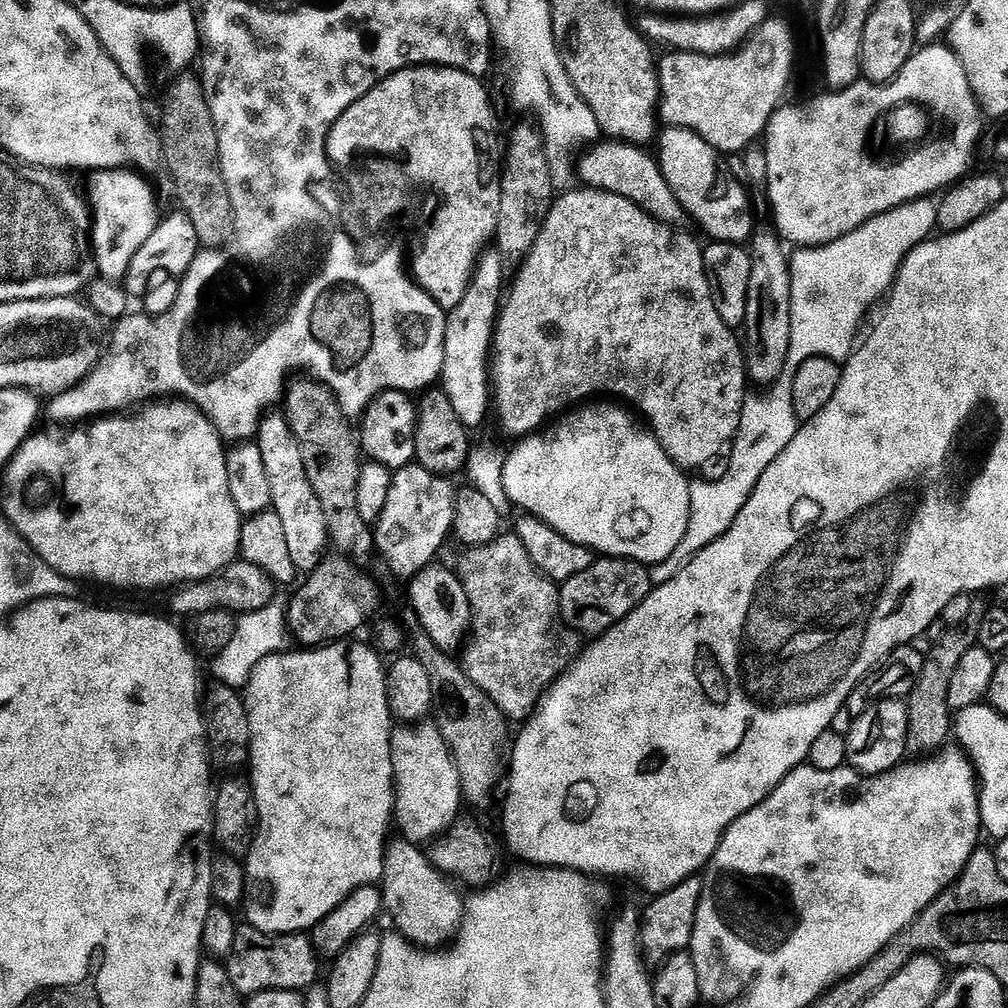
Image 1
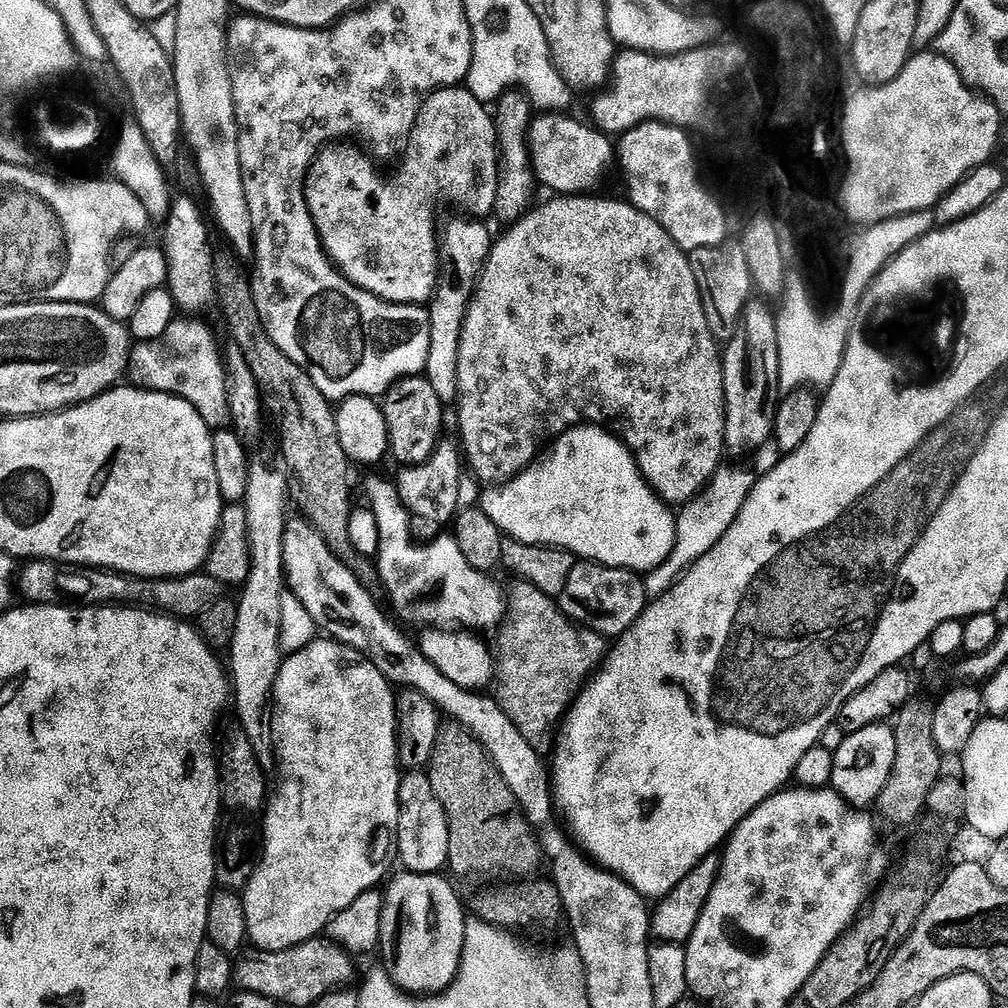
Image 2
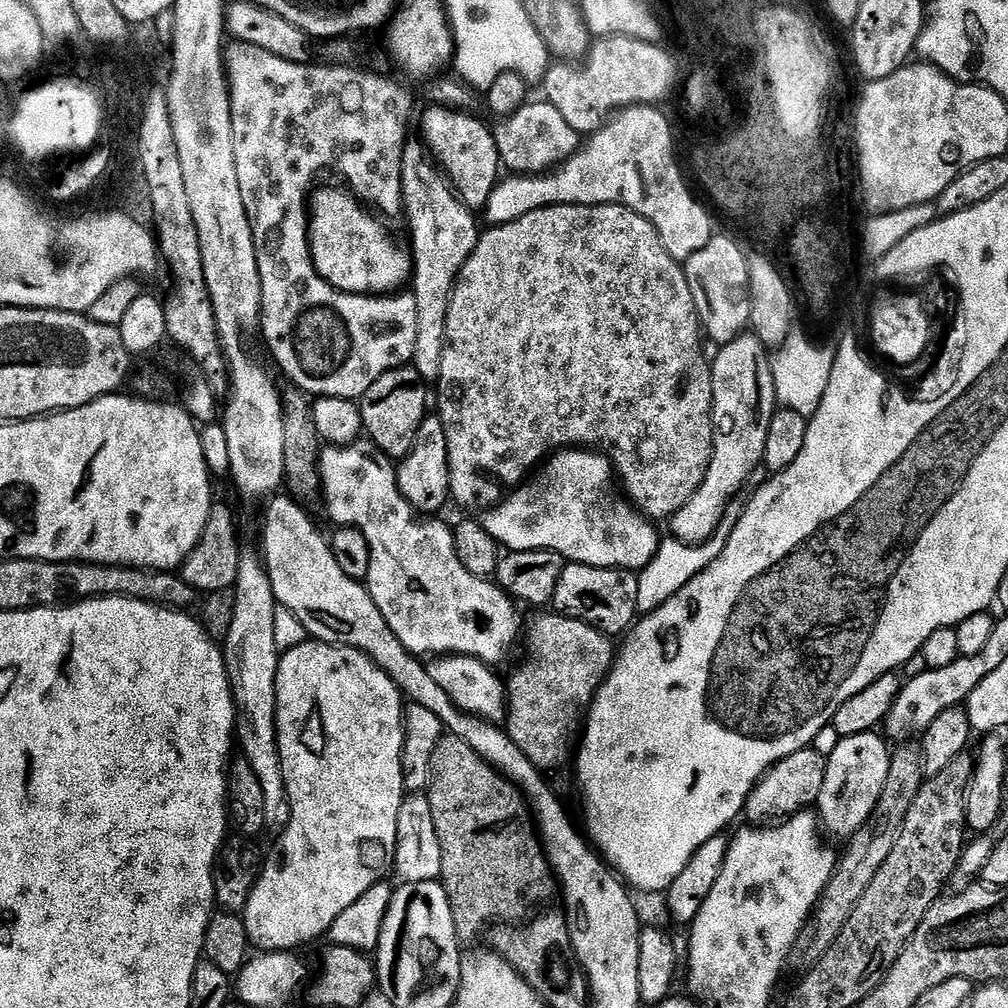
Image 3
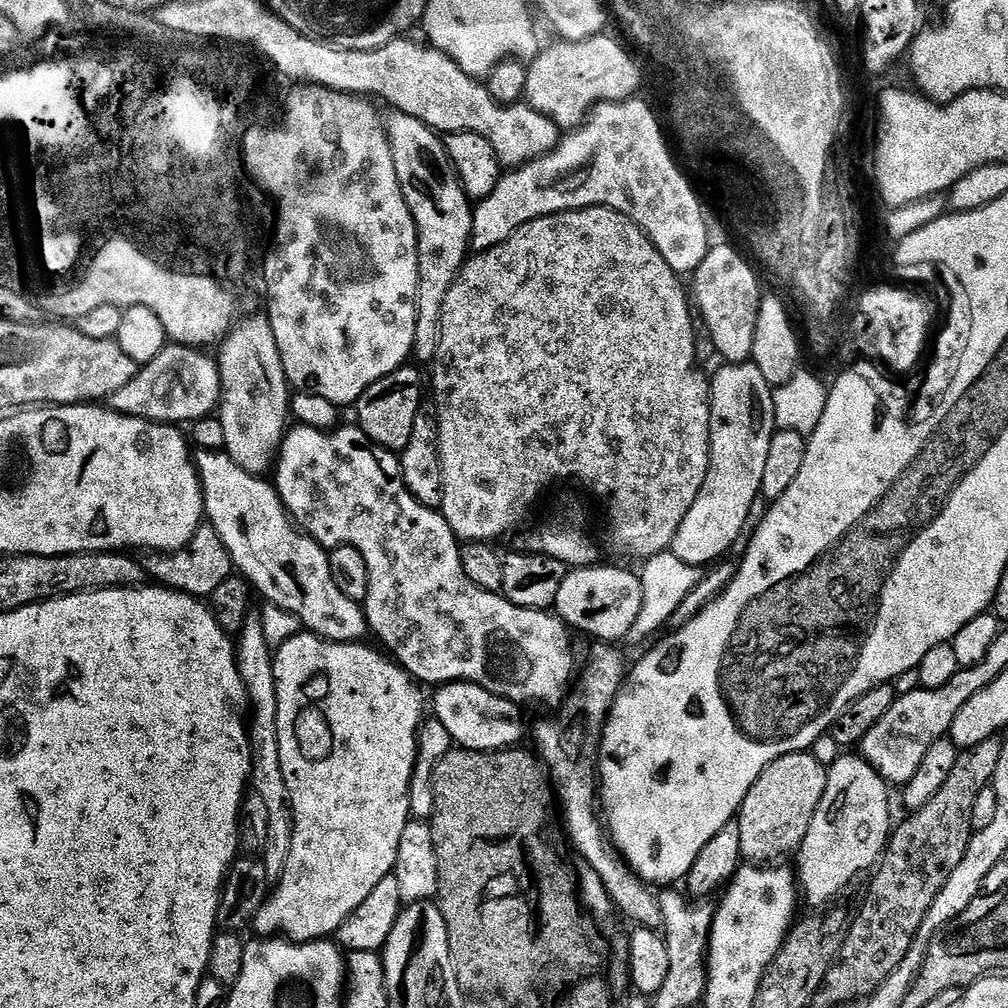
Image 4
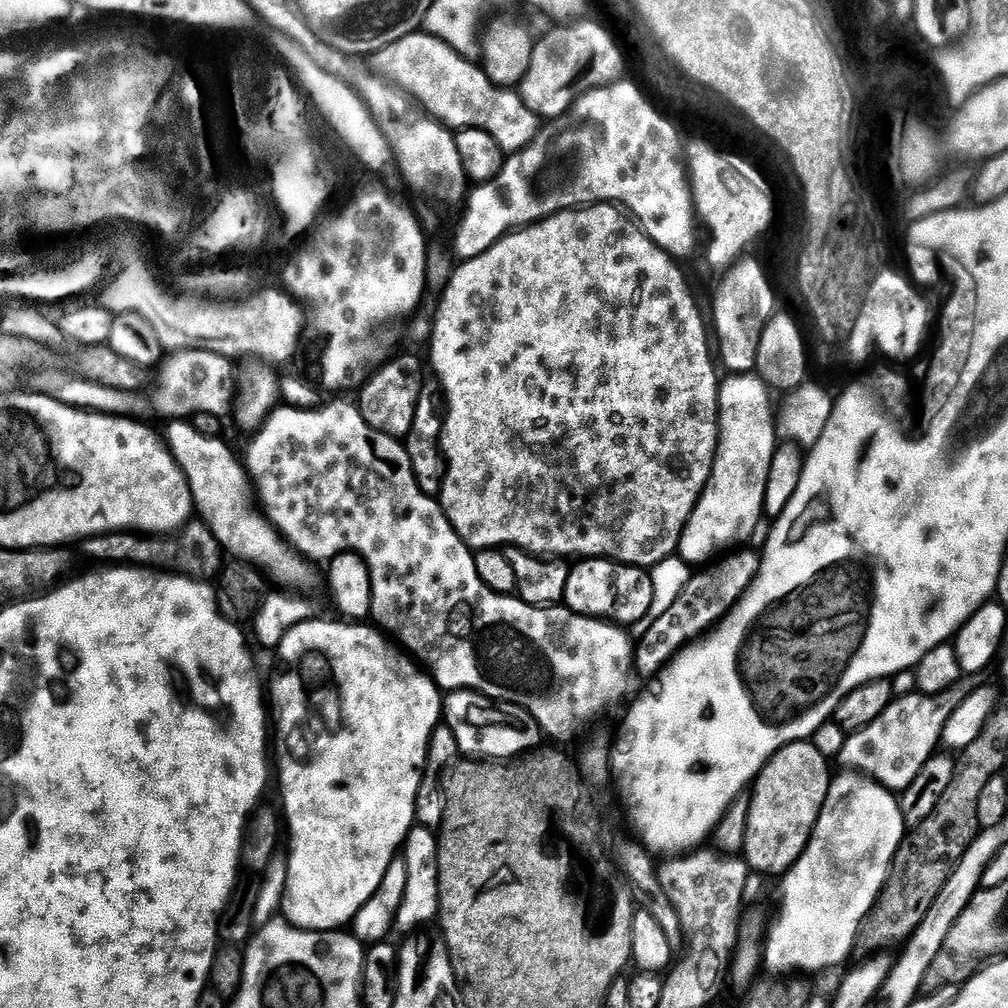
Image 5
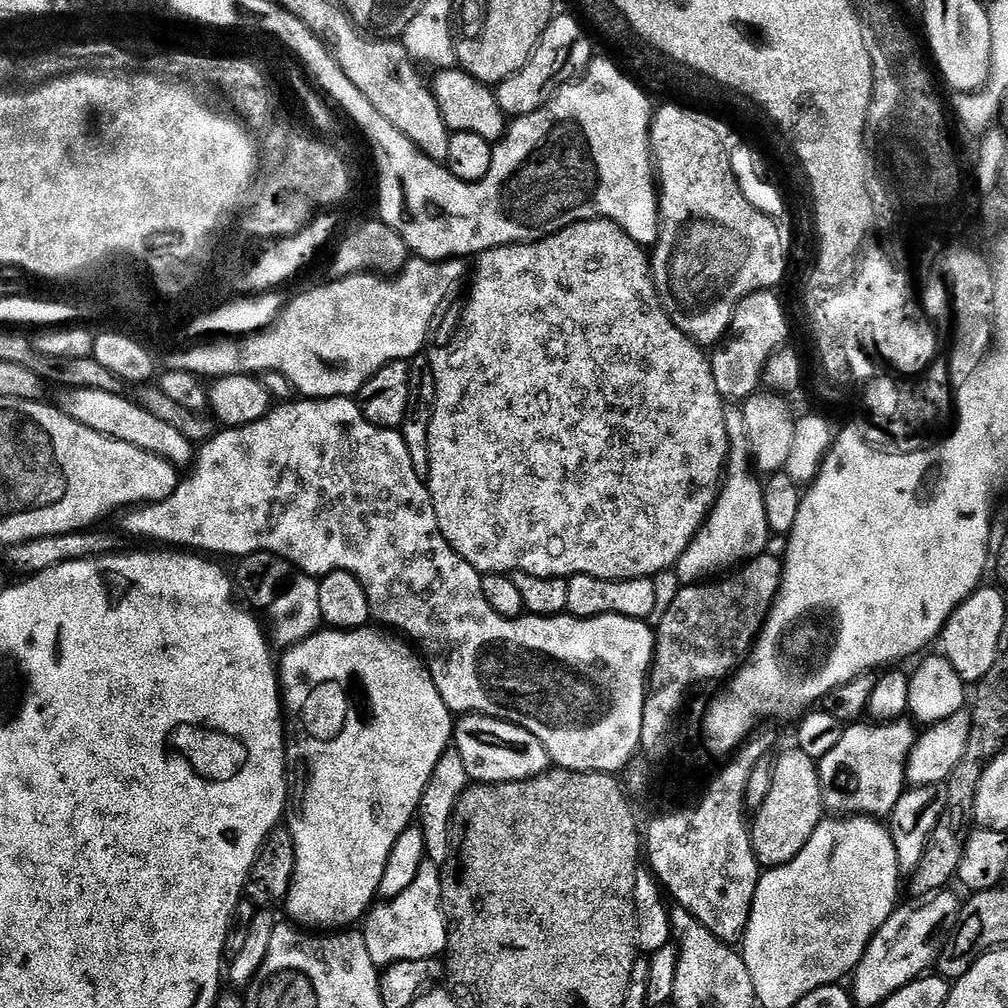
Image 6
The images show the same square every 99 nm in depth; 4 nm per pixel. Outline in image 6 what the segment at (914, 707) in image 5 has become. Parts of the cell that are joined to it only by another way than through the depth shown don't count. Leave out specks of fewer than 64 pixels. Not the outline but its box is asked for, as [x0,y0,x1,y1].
[817,718,918,818]

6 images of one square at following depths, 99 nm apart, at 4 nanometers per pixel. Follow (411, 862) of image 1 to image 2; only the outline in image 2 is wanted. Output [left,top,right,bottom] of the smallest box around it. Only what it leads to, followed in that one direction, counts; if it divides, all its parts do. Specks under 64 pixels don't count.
[378,870,466,996]

